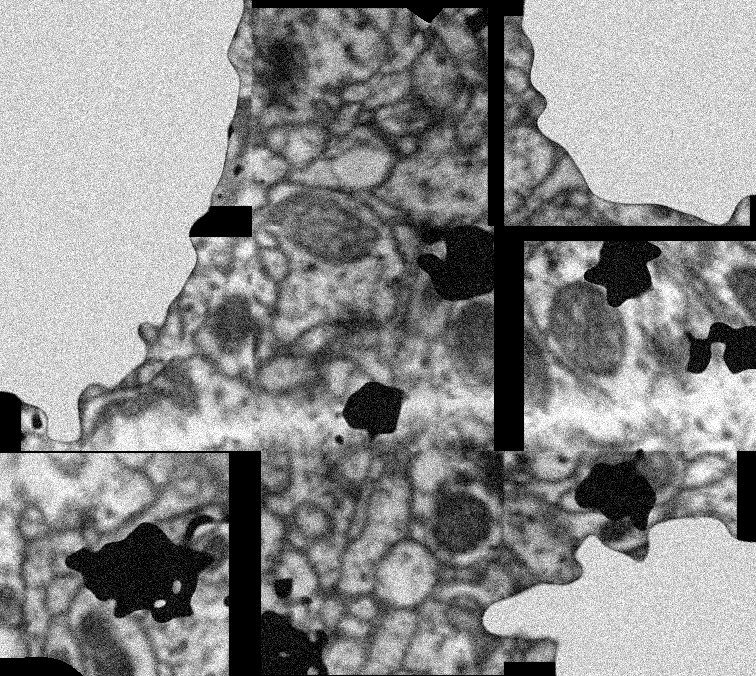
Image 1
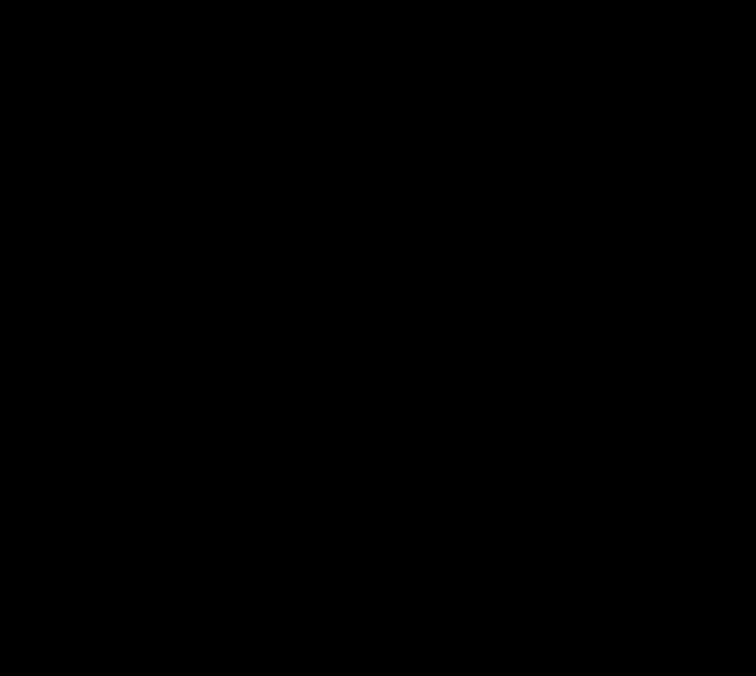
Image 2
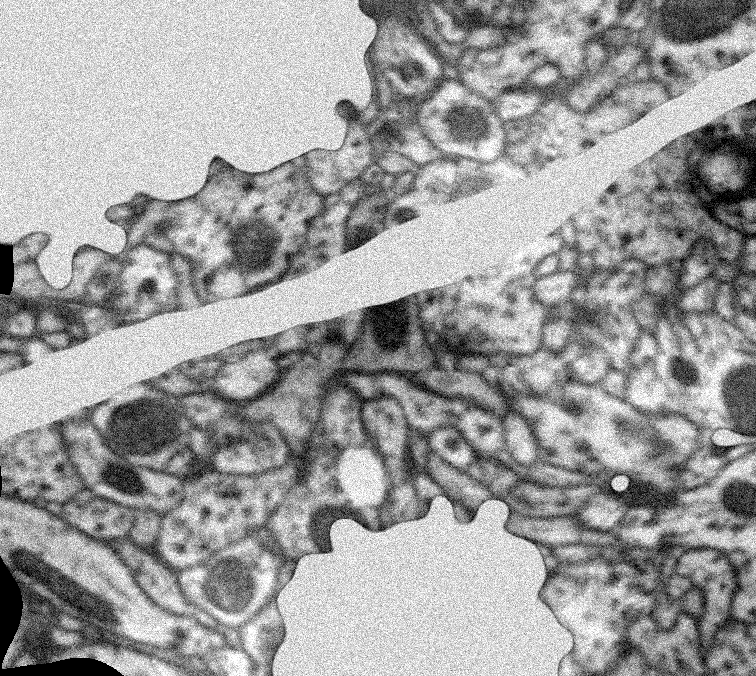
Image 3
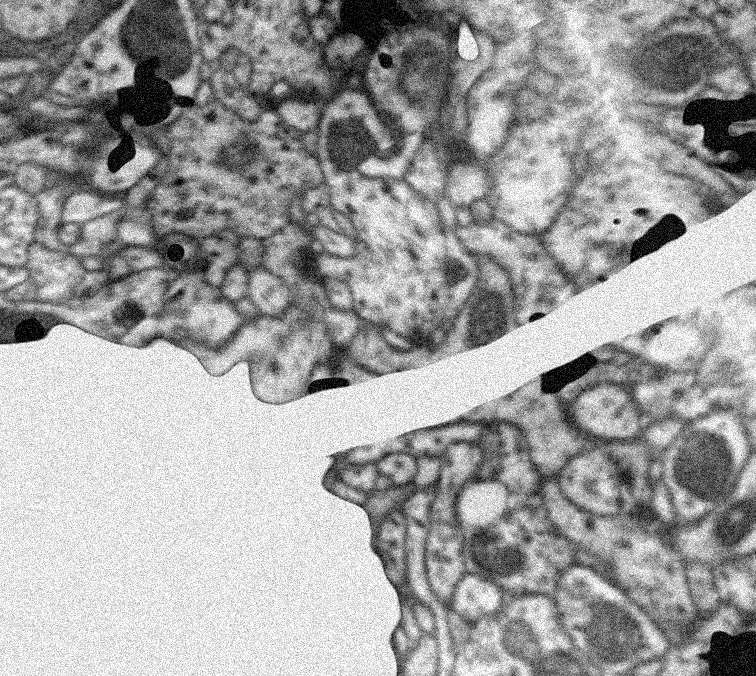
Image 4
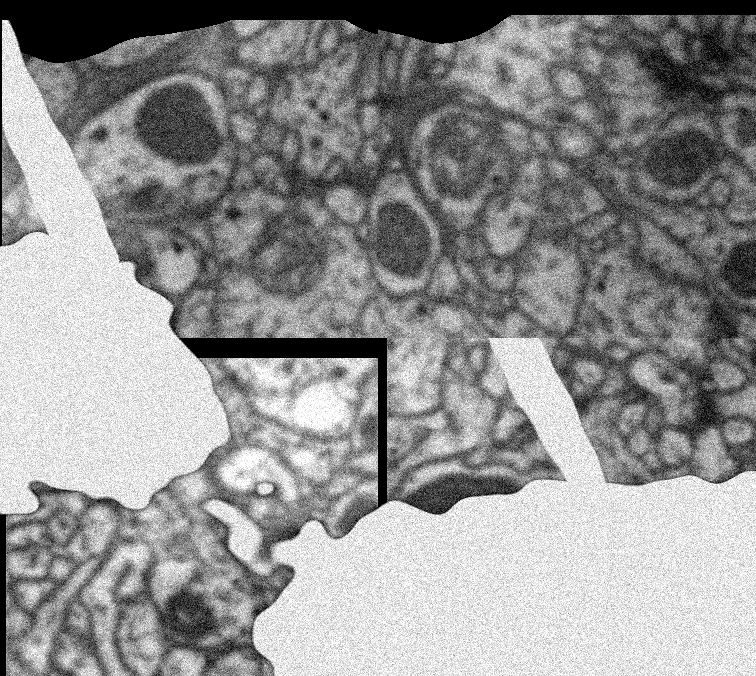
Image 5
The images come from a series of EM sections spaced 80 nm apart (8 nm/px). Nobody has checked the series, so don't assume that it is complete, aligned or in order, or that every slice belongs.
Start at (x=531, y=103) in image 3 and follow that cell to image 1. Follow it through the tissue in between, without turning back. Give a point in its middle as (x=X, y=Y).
(x=269, y=168)

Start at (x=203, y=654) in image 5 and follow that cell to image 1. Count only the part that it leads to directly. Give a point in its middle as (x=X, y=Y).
(x=409, y=573)

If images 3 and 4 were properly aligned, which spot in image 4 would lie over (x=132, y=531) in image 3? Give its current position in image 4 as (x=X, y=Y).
(x=718, y=602)

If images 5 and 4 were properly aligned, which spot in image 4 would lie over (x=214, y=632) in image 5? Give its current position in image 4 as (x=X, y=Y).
(x=510, y=567)

